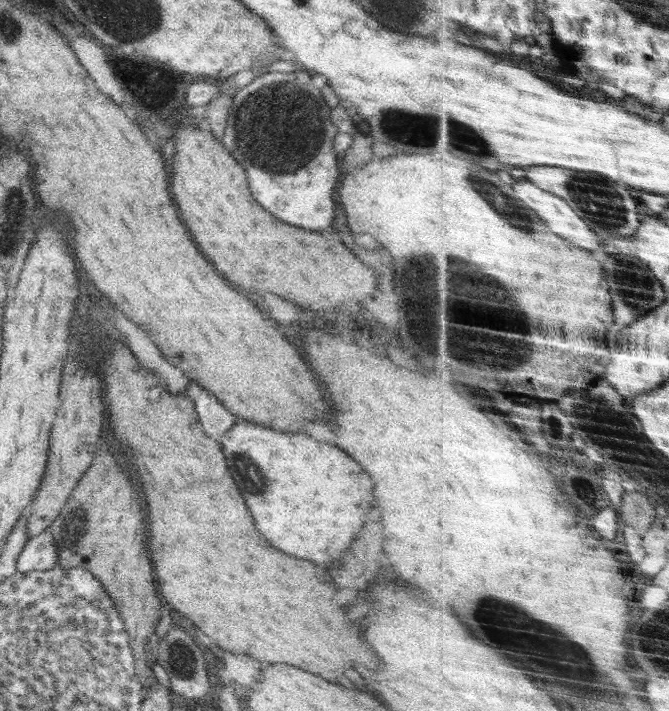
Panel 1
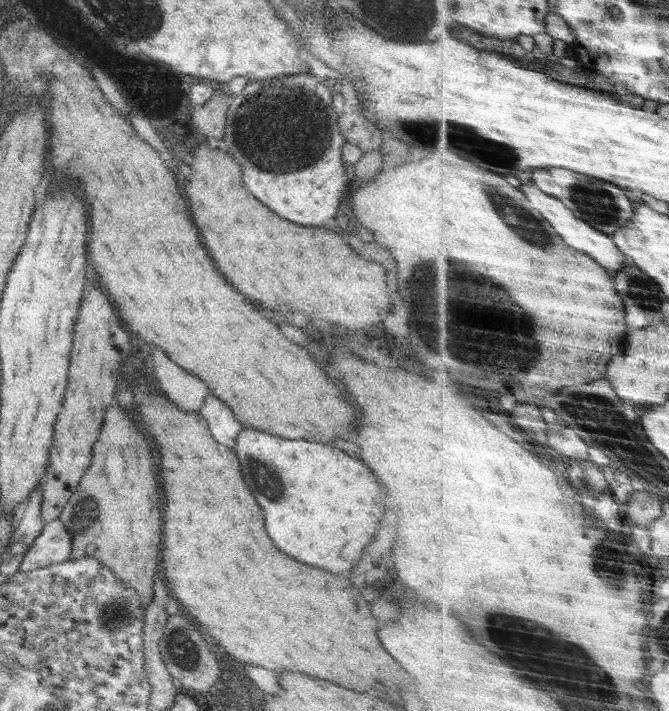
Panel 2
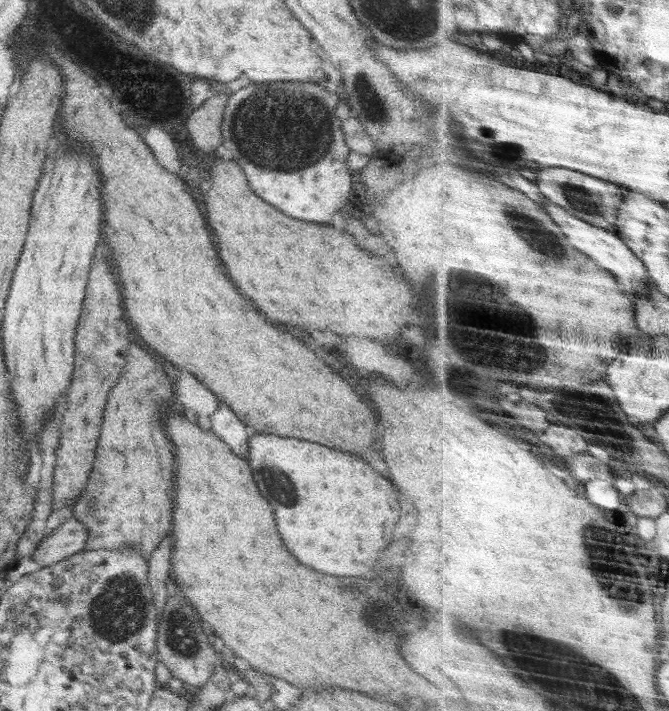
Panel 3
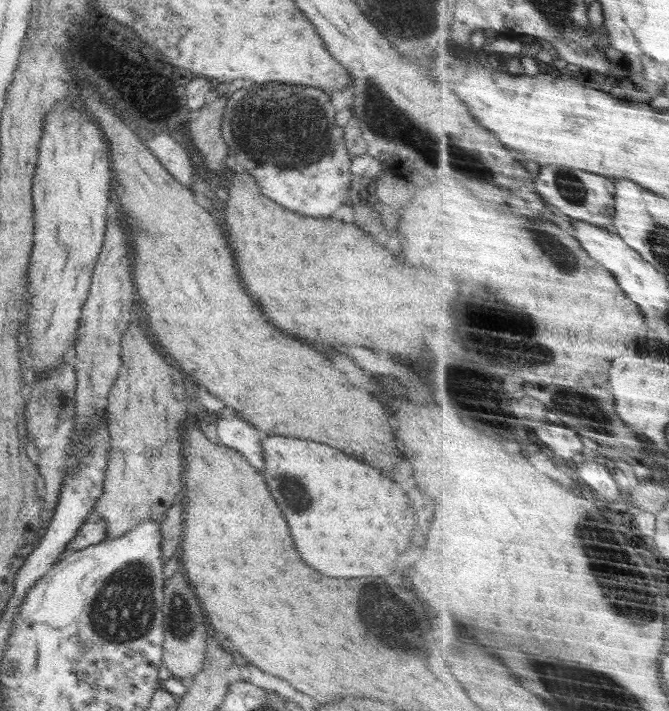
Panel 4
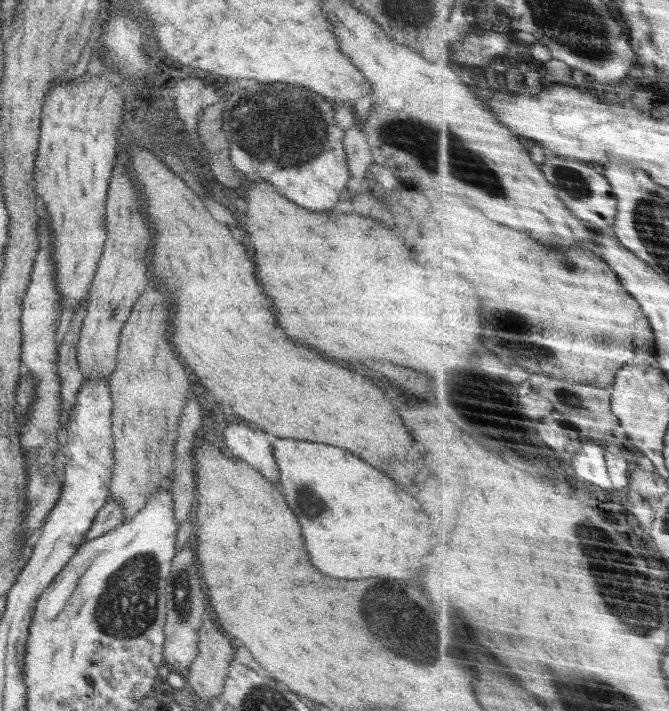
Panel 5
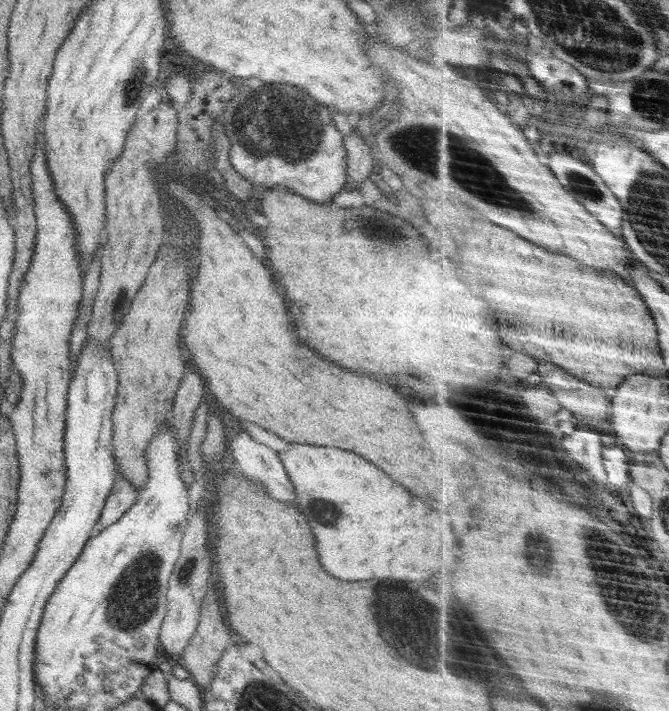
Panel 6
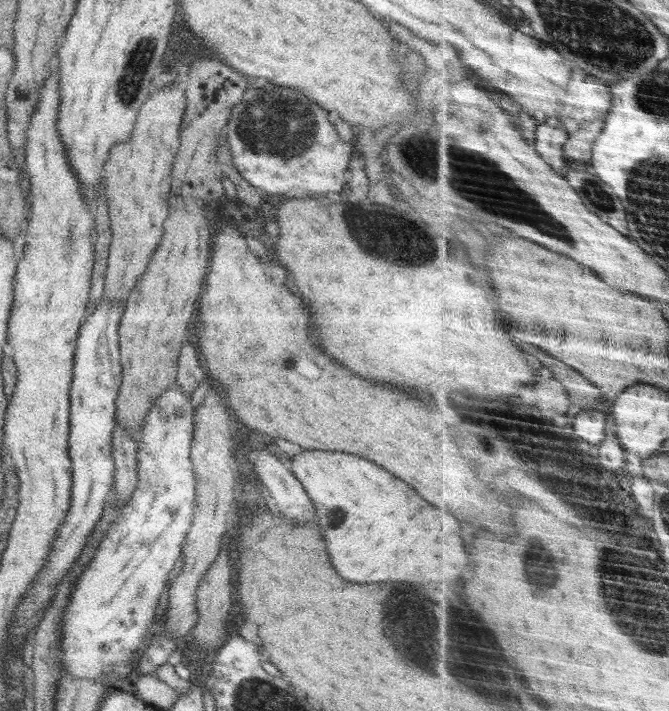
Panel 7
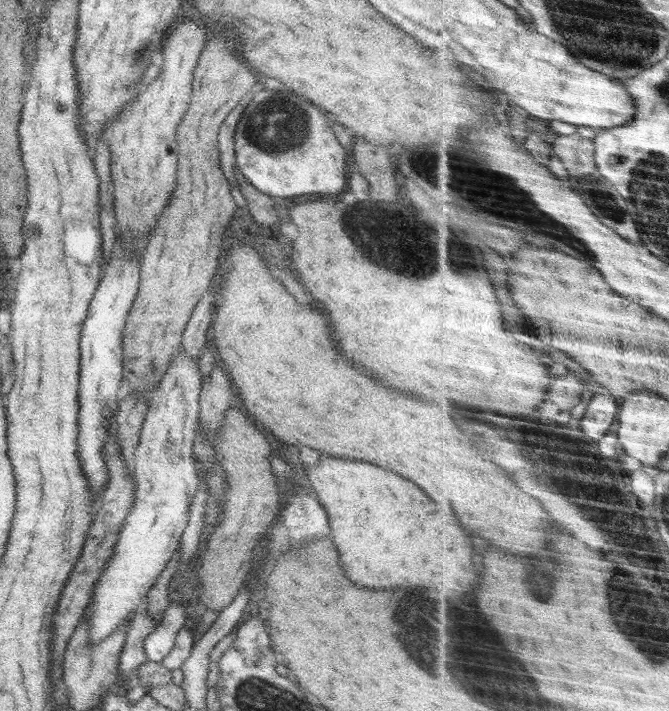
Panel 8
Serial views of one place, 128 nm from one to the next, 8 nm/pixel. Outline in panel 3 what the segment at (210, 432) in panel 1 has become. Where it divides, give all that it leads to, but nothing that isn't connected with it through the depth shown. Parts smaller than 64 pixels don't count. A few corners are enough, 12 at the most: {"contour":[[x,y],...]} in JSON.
{"contour":[[221,401],[211,414],[211,431],[236,456],[248,460],[254,430]]}

